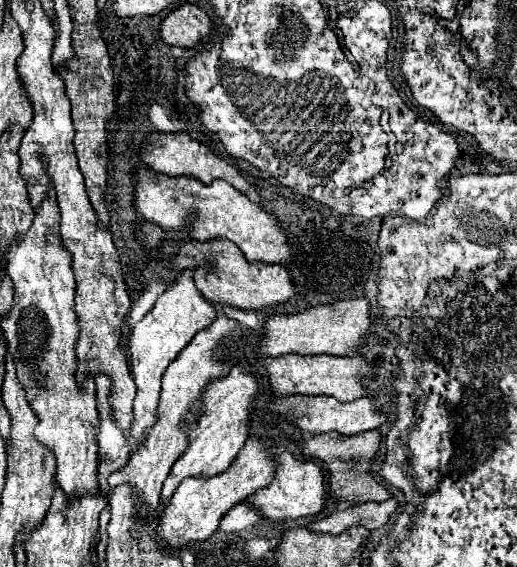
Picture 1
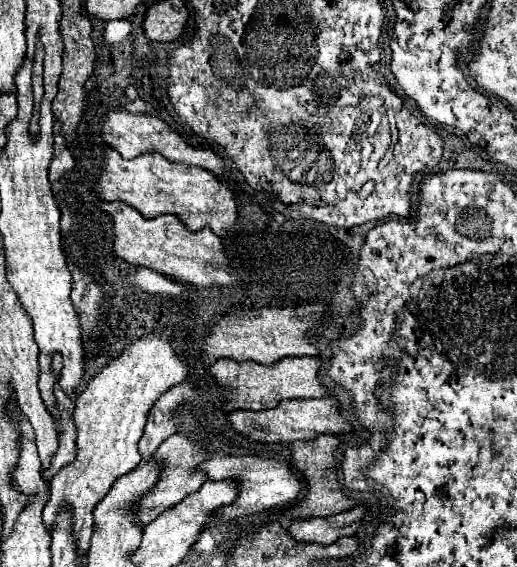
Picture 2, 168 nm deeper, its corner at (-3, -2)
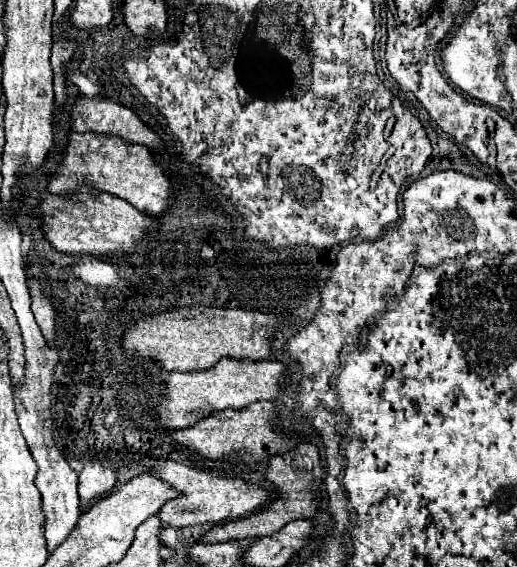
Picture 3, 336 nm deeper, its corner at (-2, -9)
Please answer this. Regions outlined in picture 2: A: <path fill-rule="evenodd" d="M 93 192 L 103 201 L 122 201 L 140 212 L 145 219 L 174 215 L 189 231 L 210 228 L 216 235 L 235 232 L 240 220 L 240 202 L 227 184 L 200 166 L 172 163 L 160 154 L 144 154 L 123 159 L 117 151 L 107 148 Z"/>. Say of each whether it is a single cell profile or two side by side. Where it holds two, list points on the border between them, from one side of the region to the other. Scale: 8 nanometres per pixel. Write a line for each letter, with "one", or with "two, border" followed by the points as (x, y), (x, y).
A: one

